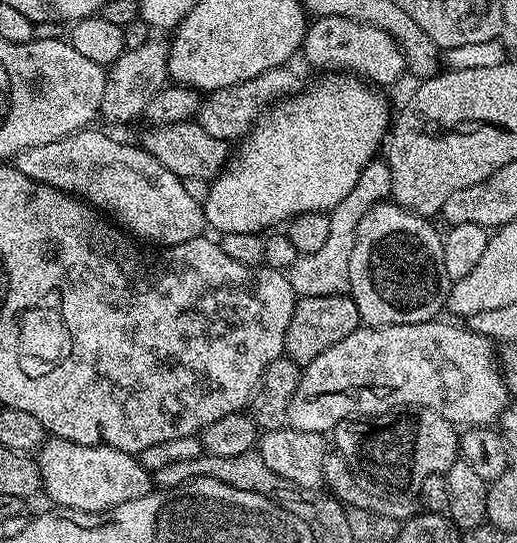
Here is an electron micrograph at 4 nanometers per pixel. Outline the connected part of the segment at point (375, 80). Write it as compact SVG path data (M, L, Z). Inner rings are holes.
M344 16L315 17L306 27L300 54L321 72L349 72L378 88L387 88L407 73L402 49L391 34Z

